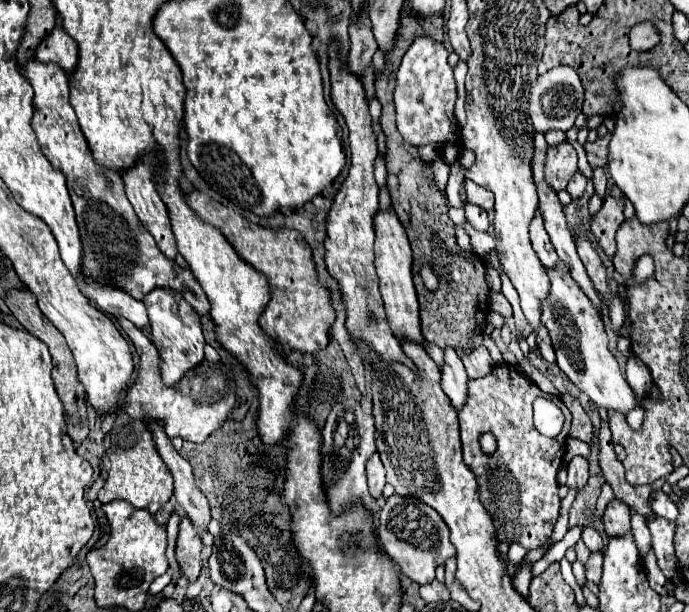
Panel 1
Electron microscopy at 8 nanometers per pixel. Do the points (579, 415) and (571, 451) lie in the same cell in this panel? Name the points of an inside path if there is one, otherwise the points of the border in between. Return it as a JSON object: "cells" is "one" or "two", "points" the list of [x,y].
{"cells":"two","points":[[567,439],[574,438],[576,440],[586,442],[586,444],[590,445]]}

